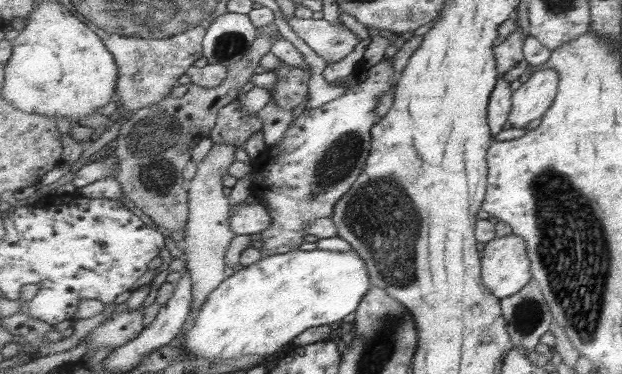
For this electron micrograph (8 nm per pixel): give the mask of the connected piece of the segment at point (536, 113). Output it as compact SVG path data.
M547 67L533 72L527 80L515 86L513 108L509 113L511 127L523 129L532 121L542 119L557 96L559 81L559 73Z

